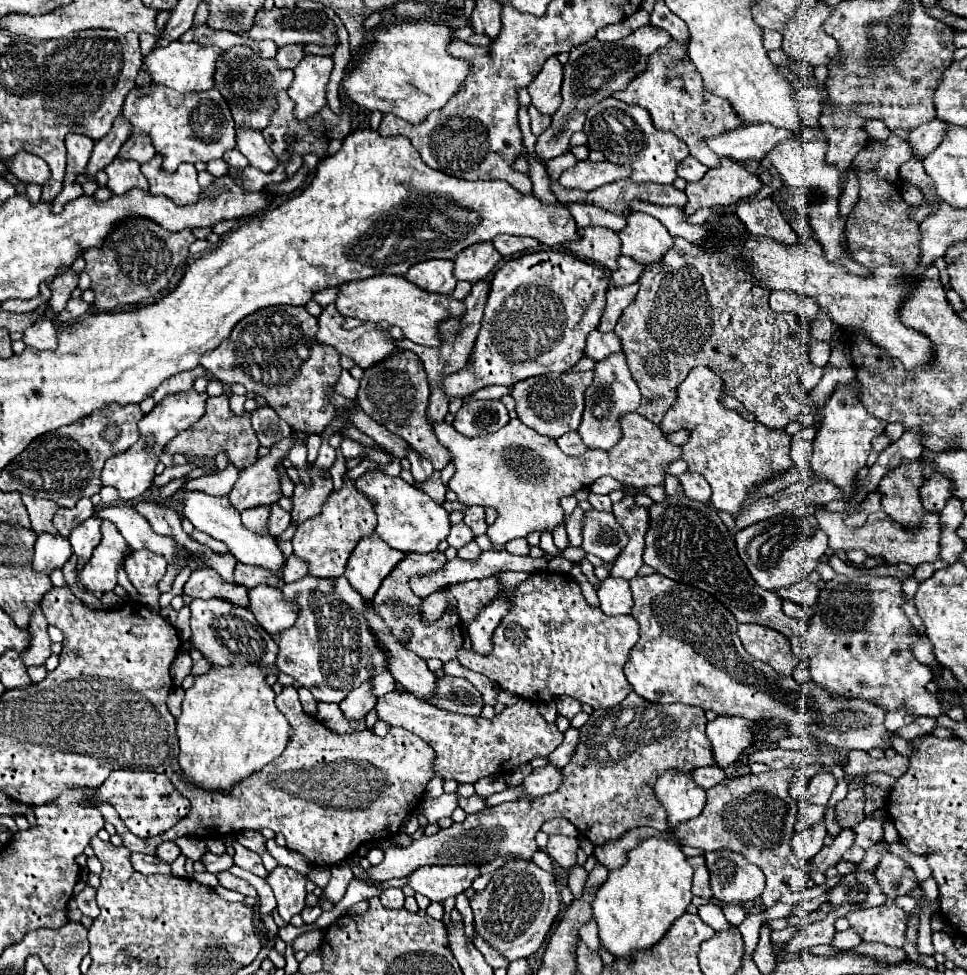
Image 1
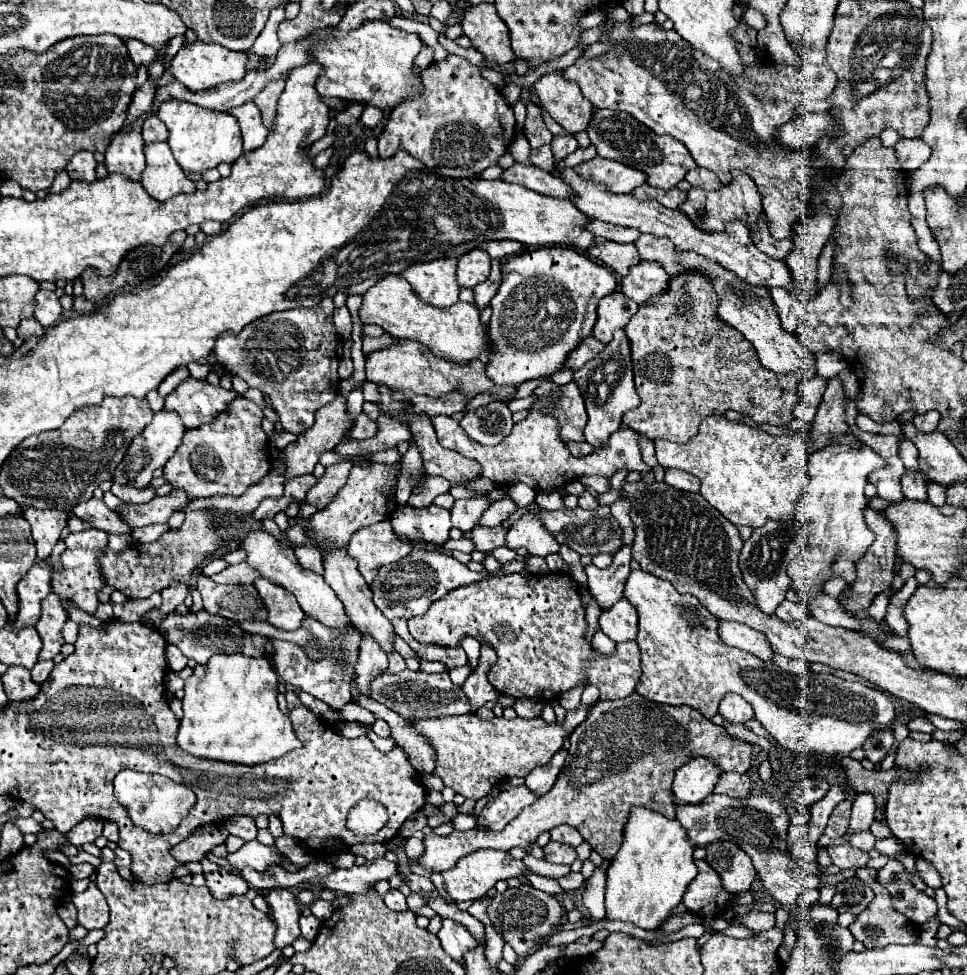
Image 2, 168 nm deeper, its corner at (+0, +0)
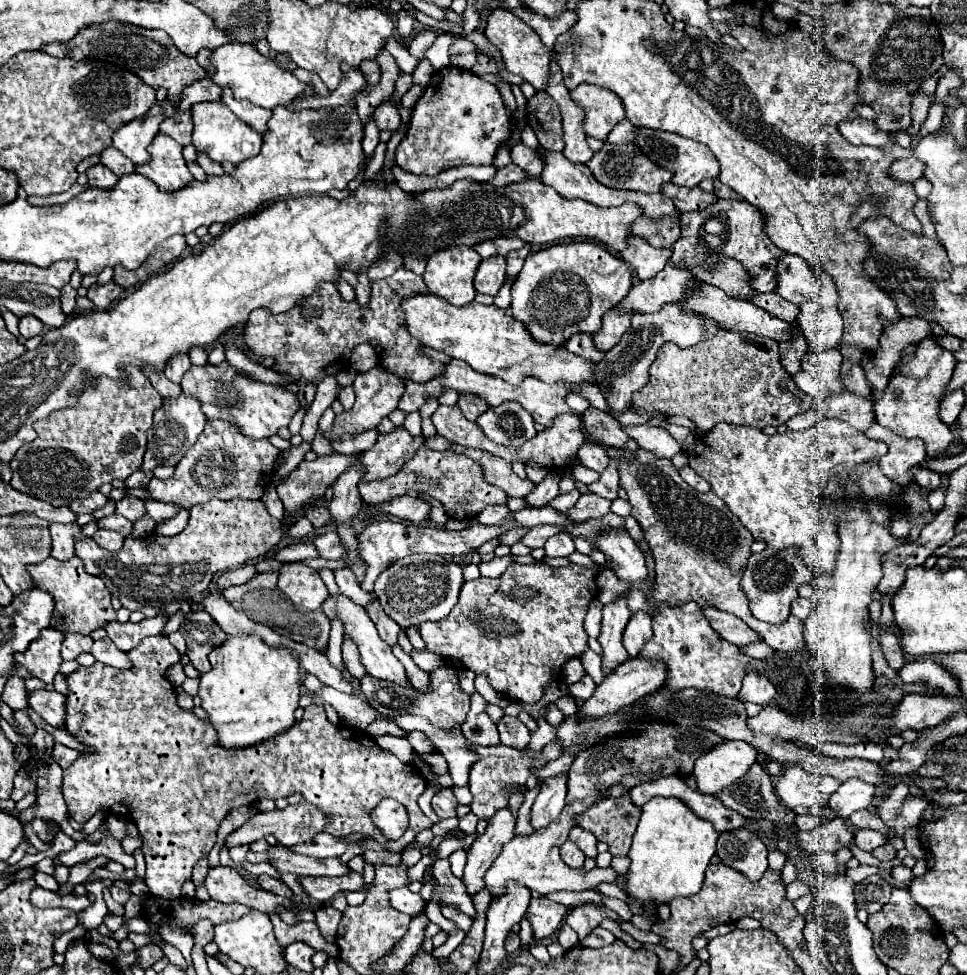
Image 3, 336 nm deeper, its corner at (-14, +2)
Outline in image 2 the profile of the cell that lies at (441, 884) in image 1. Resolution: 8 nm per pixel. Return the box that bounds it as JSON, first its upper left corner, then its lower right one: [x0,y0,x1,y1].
[442,850,532,902]

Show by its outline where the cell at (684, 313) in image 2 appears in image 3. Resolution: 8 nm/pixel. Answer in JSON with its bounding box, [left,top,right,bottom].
[632,330,814,434]

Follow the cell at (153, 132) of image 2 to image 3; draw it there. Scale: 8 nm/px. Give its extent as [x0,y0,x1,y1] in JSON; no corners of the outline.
[160,112,192,146]

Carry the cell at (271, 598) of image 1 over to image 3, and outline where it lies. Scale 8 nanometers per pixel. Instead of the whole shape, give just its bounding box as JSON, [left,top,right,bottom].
[278,564,328,610]

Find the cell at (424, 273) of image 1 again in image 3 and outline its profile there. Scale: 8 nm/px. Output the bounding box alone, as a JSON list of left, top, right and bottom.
[424,246,480,306]

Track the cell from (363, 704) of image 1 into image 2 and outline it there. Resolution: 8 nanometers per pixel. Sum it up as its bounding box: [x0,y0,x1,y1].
[356,636,388,696]

